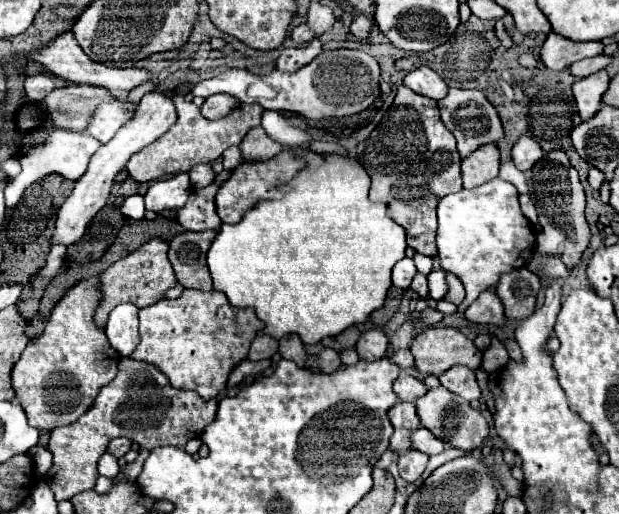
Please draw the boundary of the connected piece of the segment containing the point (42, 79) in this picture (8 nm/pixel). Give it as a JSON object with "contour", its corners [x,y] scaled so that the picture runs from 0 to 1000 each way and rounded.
{"contour":[[[57,144],[40,152],[40,183],[57,198],[66,198],[86,171],[86,152],[76,144]]]}

